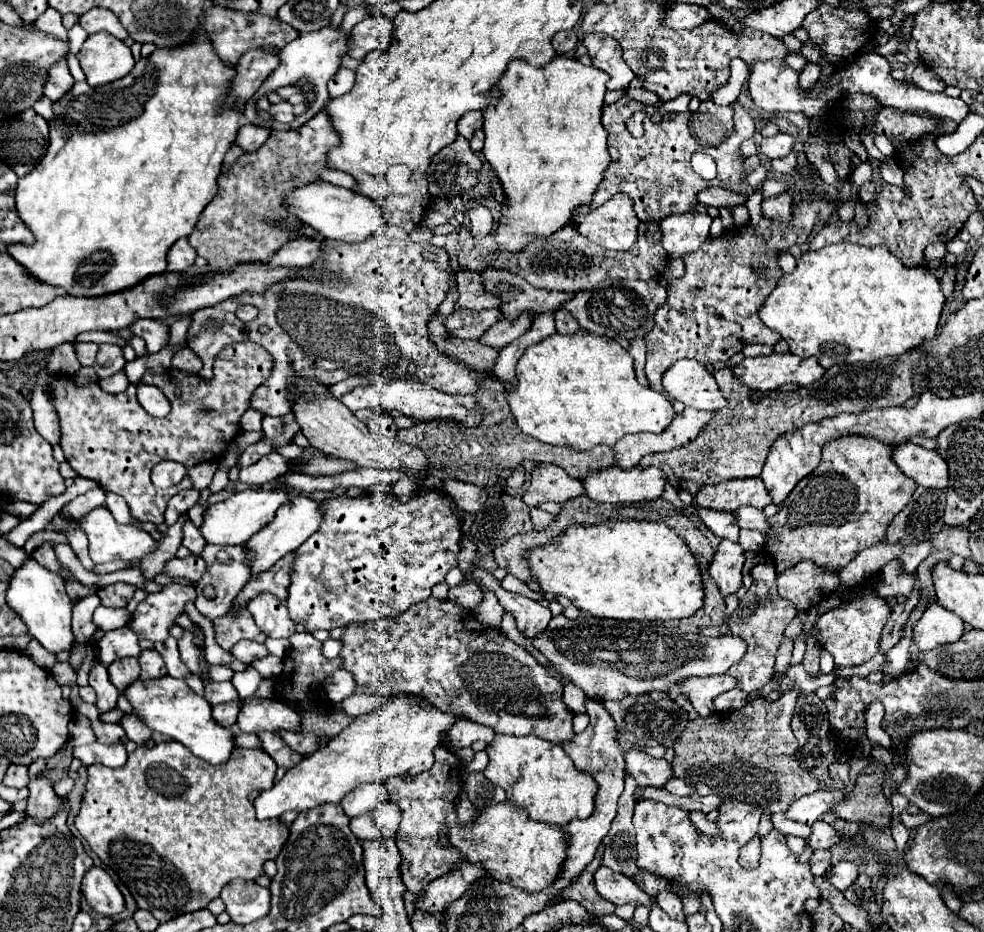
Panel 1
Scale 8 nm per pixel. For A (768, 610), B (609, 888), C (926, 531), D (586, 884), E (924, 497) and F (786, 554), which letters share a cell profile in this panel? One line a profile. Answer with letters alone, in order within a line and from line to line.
A
B
C E
D
F

